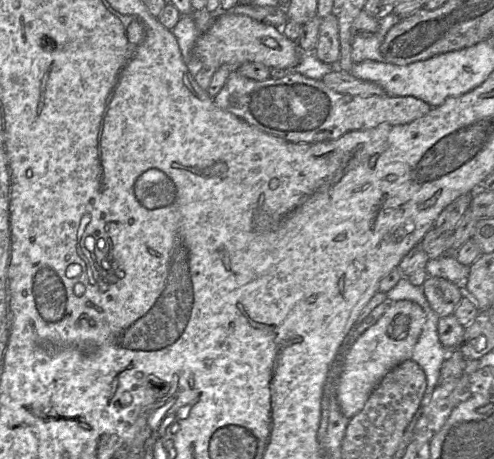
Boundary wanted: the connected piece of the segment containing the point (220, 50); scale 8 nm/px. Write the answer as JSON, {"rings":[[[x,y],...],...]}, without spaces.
{"rings":[[[234,13],[219,16],[205,33],[198,36],[192,49],[192,55],[211,68],[222,65],[233,68],[246,62],[258,62],[269,68],[292,70],[298,65],[301,54],[296,42],[289,40],[281,28]]]}

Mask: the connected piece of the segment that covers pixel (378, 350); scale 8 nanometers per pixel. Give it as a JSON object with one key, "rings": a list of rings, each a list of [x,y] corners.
{"rings":[[[410,300],[390,302],[387,310],[377,322],[353,342],[345,356],[343,369],[336,389],[336,399],[345,417],[351,419],[358,414],[381,379],[391,369],[411,358],[414,346],[422,332],[424,322],[424,311],[417,303]]]}

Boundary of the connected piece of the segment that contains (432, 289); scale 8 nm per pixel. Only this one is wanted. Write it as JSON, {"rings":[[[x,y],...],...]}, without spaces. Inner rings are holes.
{"rings":[[[427,276],[422,288],[430,307],[439,318],[452,315],[462,299],[462,290],[441,277]]]}

